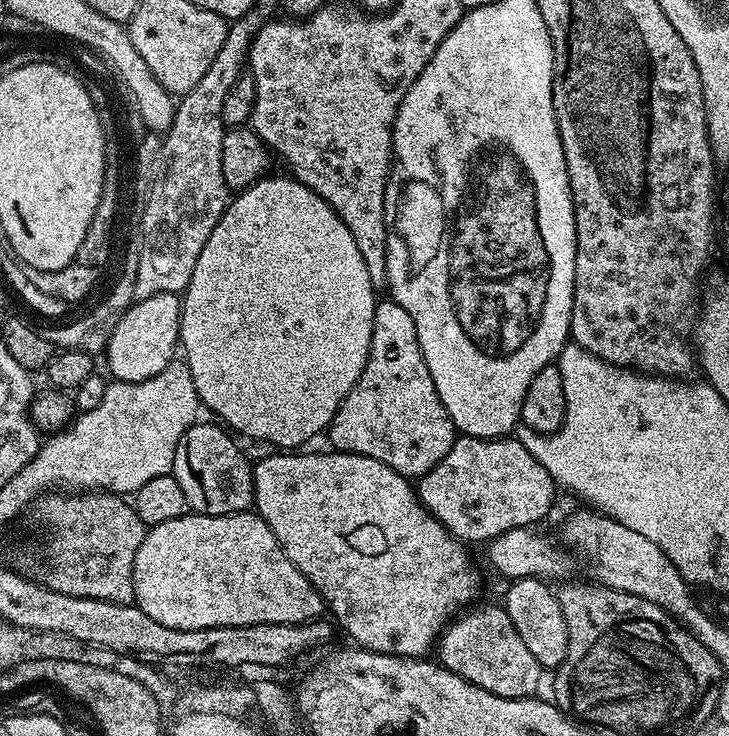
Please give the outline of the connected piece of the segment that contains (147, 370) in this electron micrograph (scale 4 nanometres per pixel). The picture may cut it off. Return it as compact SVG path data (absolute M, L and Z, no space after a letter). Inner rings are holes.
M167 292L136 300L128 309L125 307L121 311L106 349L112 380L146 382L162 374L162 370L166 370L166 366L177 359L181 303L181 297L177 293Z

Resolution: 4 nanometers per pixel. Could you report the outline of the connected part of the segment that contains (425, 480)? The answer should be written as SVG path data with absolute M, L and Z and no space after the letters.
M457 435L454 446L438 466L431 468L425 476L419 477L418 495L420 504L450 535L457 540L487 542L506 534L506 530L530 528L539 525L539 520L552 508L552 499L558 493L556 481L550 478L546 466L538 462L535 451L520 440L501 438L483 440L473 436Z

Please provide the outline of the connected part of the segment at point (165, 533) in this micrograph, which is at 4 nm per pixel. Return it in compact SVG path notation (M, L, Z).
M255 511L239 512L229 516L201 516L185 514L178 518L170 518L170 522L151 525L142 538L142 546L138 546L138 554L134 556L134 590L135 607L141 608L154 622L162 622L162 626L170 626L174 630L202 630L214 626L258 626L259 624L304 624L307 620L319 620L325 615L324 599L318 594L316 587L286 558L278 538L266 526L266 522Z

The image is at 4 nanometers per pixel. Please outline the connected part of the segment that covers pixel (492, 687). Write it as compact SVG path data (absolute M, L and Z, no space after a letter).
M499 603L476 607L461 611L441 632L439 663L446 670L466 678L466 682L482 686L482 690L490 690L490 694L498 694L498 698L526 700L535 697L539 693L536 691L540 688L542 669L538 659L519 638L510 615Z

